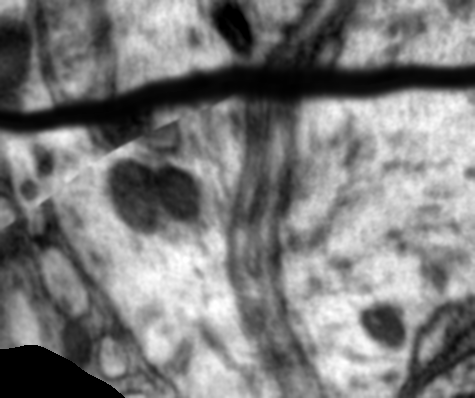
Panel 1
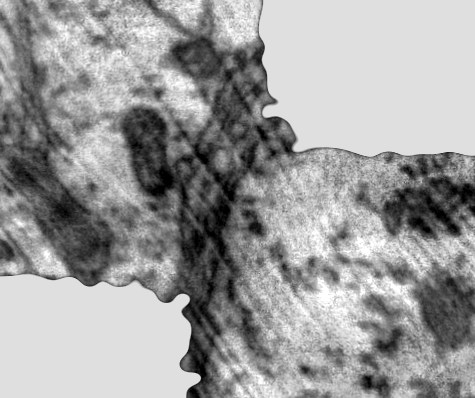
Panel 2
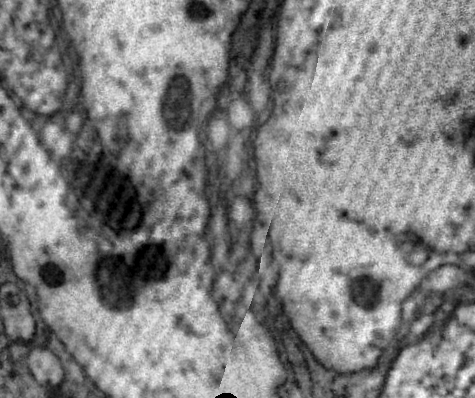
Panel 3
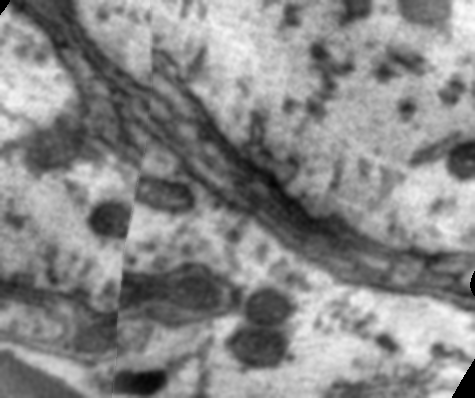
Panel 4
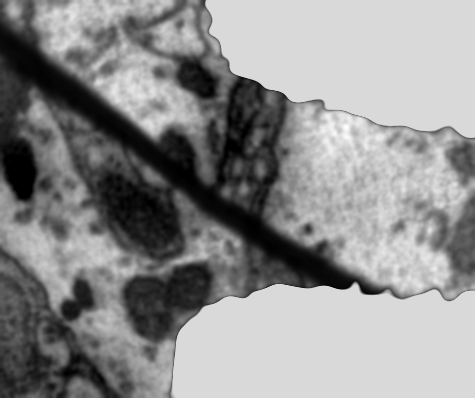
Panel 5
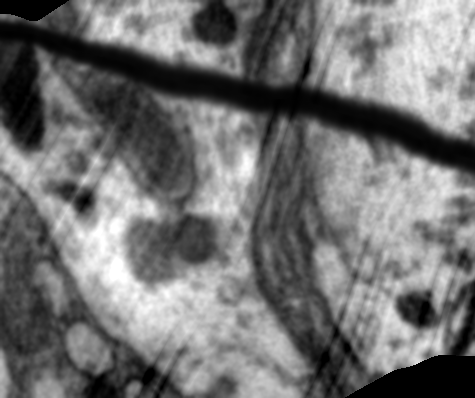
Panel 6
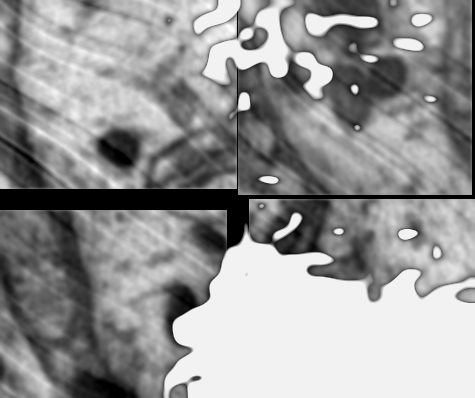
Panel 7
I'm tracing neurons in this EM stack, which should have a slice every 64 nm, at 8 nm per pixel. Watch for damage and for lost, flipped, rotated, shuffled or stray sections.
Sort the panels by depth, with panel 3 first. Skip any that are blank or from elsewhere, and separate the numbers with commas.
3, 7, 5, 1, 6, 2, 4

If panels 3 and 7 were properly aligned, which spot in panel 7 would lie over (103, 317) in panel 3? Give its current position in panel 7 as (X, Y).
(341, 135)

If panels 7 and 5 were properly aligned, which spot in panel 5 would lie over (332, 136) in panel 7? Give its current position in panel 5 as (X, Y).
(134, 349)

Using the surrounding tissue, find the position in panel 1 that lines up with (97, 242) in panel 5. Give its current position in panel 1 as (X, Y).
(71, 134)

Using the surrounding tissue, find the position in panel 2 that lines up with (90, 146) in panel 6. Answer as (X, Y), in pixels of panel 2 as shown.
(11, 209)

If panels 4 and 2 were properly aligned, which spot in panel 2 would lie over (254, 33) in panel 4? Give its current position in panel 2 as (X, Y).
(326, 198)

